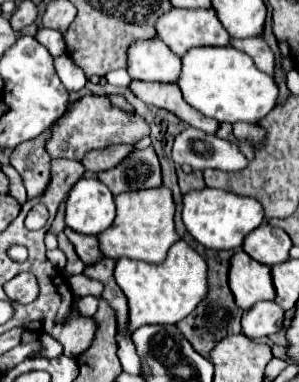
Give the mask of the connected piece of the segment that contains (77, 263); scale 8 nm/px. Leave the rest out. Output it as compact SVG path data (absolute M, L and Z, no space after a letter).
M74 246L73 248L69 248L69 250L62 251L67 258L66 266L63 269L63 274L67 274L67 276L73 276L73 274L81 274L81 272L83 272L83 268L85 268L85 264L83 264L81 259L77 256Z

